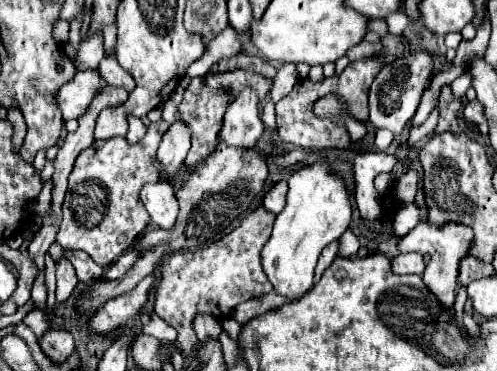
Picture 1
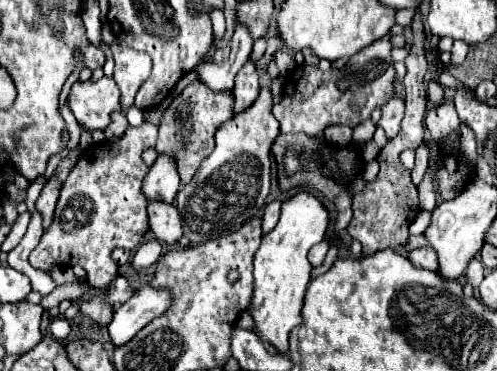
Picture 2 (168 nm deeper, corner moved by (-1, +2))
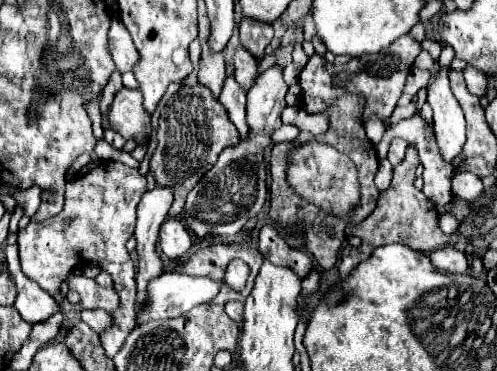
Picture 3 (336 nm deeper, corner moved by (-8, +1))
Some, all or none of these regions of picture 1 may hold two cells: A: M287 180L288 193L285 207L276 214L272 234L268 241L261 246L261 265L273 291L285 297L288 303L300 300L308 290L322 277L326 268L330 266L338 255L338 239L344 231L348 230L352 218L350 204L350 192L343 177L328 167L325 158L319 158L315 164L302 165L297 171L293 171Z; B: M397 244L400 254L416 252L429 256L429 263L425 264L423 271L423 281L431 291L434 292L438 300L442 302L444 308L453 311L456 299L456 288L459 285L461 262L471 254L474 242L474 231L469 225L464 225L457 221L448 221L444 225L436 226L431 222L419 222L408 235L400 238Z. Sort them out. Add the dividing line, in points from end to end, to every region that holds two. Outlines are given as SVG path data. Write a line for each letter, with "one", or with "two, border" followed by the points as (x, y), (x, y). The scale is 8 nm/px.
A: two, border (337, 240), (331, 241), (319, 253), (314, 267), (315, 281)
B: one

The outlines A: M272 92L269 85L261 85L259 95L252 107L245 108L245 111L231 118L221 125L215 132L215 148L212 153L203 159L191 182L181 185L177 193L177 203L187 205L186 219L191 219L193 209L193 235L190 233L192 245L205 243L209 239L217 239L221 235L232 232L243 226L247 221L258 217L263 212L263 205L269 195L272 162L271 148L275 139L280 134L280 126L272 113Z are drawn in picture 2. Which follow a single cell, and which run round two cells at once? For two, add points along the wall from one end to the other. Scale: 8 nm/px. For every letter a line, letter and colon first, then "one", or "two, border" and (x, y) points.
A: one

